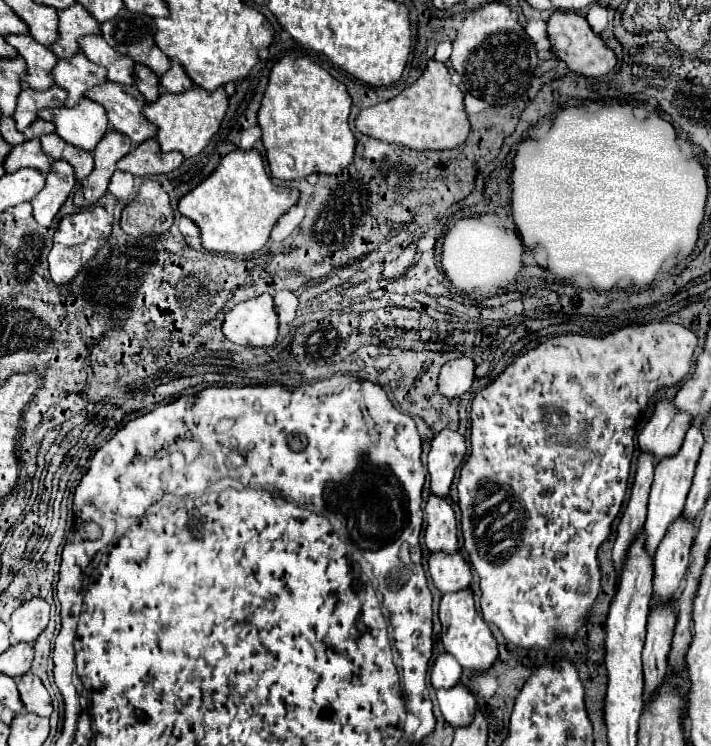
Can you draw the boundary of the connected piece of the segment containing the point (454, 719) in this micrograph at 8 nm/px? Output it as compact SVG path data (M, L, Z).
M457 684L451 690L439 690L437 700L439 700L439 706L441 706L445 720L453 728L469 726L471 718L475 718L477 702L463 684Z

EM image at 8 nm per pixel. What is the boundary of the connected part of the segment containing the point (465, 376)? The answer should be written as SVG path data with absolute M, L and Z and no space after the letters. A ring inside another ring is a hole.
M455 358L449 360L439 374L439 392L453 400L467 392L475 378L475 362L471 358Z

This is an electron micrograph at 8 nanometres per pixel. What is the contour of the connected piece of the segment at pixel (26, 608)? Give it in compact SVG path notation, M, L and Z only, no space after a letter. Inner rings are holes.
M41 598L23 602L11 614L11 636L15 642L35 642L49 624L49 604Z

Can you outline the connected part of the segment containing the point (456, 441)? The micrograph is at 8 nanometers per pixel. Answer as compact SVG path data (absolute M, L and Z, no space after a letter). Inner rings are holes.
M441 430L431 440L431 450L427 456L427 470L431 476L431 494L447 498L455 470L463 464L467 454L465 438L453 430Z

